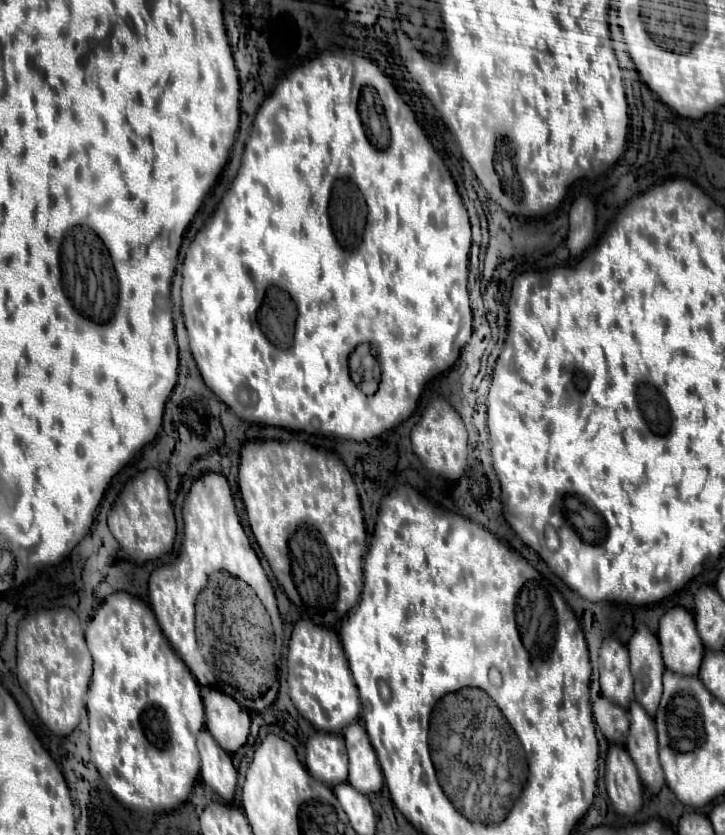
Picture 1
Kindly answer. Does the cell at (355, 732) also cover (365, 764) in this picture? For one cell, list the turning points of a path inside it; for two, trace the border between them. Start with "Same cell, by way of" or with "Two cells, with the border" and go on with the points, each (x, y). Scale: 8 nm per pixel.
Same cell, by way of (364, 739)

